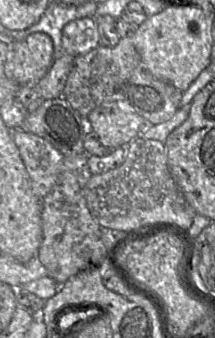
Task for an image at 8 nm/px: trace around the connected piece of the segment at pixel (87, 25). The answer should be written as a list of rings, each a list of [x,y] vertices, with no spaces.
[[[84,17],[66,24],[62,30],[62,51],[73,56],[83,55],[99,45],[94,17]]]

